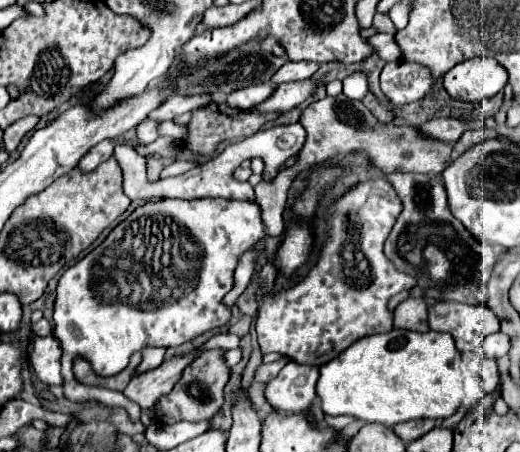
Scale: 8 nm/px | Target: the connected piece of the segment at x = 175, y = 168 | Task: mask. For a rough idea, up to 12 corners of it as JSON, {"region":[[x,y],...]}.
{"region":[[174,161],[160,173],[160,179],[182,175],[194,161]]}

